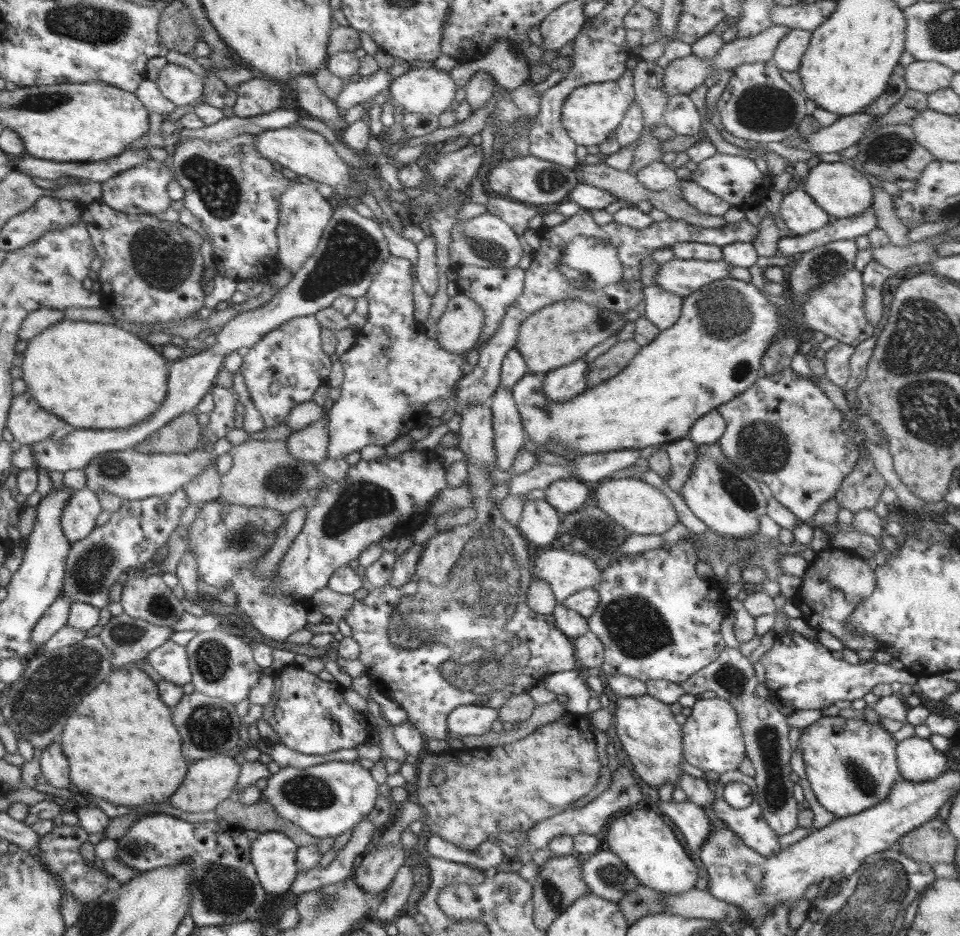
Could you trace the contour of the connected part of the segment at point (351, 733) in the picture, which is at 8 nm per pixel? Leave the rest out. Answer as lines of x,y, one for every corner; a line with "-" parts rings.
295,662
273,670
282,681
274,715
268,724
278,736
278,743
302,754
328,754
343,748
355,749
372,737
372,725
362,712
355,711
343,697
345,687
336,681
324,681

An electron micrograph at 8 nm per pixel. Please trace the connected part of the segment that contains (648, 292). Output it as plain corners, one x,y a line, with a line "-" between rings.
644,286
644,316
660,330
670,328
681,315
683,297
655,286

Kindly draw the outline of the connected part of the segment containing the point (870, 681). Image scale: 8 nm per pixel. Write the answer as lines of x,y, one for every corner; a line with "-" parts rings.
795,631
776,634
774,645
759,659
766,670
765,682
772,696
799,710
821,710
838,700
864,698
877,684
900,682
914,686
918,677
908,670
896,669
890,663
870,661
850,664
830,652
818,641
811,641

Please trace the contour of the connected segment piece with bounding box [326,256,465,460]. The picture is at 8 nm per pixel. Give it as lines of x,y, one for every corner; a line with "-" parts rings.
390,256
385,259
378,274
374,275
364,298
368,301
368,320
357,330
355,346
339,355
343,364
344,378
340,387
340,398
334,401
328,414
328,447
326,457
344,459
346,455
360,452
368,444
385,447
414,428
422,428
428,418
426,404
436,399
451,400
455,387
462,378
464,360
459,354
443,349
438,341
430,339
422,324
414,317
412,296
413,278
411,262
406,258

